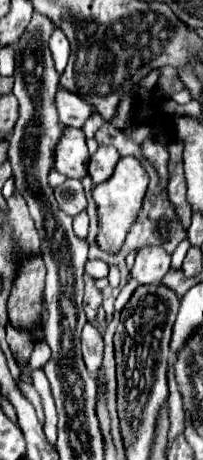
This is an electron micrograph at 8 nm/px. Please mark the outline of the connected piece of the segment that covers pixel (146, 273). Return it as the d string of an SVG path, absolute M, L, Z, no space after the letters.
M144 246L136 254L132 278L140 284L158 284L170 270L170 254L160 246Z

